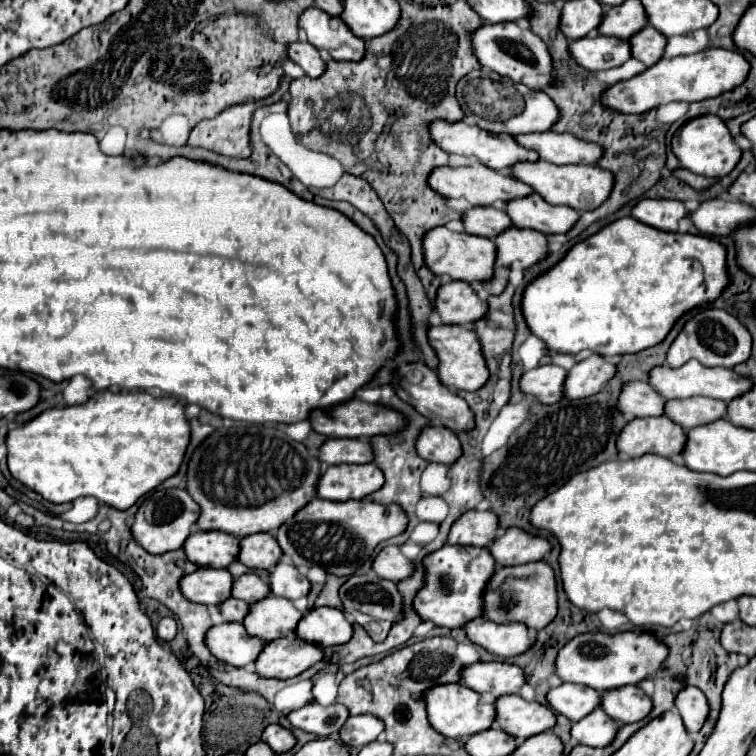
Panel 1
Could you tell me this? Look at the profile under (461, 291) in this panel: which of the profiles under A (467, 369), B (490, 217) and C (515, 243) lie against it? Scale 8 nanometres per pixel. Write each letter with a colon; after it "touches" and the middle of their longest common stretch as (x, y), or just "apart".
A: touches (454, 324)
B: apart
C: apart

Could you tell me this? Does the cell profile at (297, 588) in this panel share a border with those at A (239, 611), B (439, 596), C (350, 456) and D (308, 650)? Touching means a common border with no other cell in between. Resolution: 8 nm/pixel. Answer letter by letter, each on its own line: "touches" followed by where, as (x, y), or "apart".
A: apart
B: apart
C: apart
D: apart

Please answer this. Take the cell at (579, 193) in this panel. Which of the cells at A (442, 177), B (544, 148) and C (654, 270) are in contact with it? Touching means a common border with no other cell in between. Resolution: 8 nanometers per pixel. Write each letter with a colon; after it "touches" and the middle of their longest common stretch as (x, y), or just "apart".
A: touches (520, 180)
B: touches (566, 163)
C: apart

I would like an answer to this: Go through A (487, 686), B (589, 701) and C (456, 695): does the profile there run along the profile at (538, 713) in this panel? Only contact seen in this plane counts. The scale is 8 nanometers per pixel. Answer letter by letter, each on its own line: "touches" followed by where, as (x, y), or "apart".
A: touches (505, 694)
B: touches (552, 709)
C: touches (494, 714)

